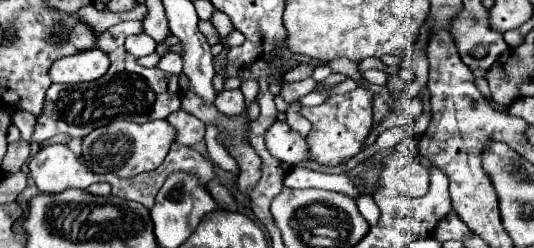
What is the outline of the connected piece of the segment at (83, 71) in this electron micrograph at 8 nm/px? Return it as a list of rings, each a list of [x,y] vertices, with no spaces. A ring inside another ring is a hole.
[[[102,50],[92,52],[80,52],[76,56],[60,58],[50,68],[52,82],[64,82],[64,84],[78,84],[78,82],[92,82],[102,78],[110,68],[110,60]]]

